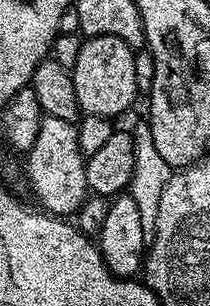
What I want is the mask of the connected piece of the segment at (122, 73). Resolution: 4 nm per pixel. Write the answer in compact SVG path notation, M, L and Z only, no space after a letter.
M93 36L83 40L77 62L69 70L80 113L116 118L134 102L140 95L134 70L135 54L136 49L121 42L121 38Z

